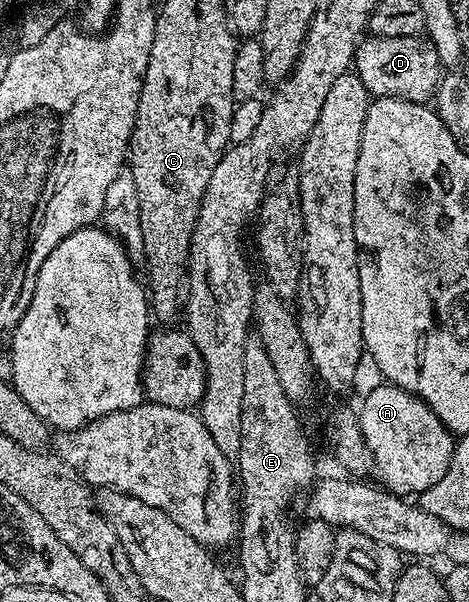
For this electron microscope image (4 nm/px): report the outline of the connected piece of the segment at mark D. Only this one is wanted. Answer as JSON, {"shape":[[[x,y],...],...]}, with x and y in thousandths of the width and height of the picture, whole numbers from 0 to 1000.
{"shape":[[[789,58],[763,76],[759,120],[791,163],[851,161],[857,168],[908,171],[932,156],[947,126],[947,110],[930,91],[930,78],[906,60]]]}

